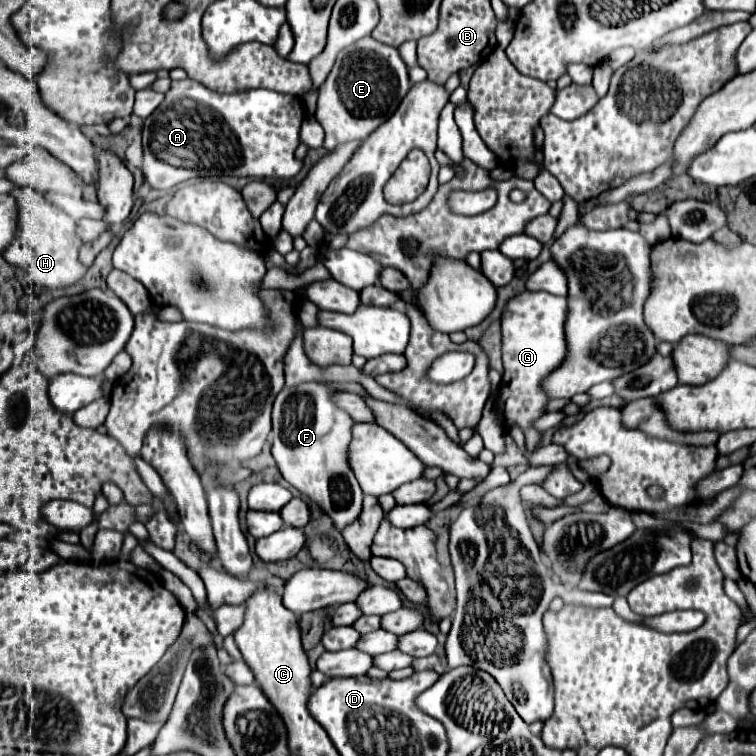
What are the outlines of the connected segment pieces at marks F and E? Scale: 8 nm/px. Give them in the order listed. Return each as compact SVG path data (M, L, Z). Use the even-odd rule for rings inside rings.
M306 382L306 384L292 386L292 388L284 386L278 392L278 396L274 400L274 408L272 408L272 434L274 434L272 456L274 456L282 476L294 488L298 488L302 494L306 494L308 498L318 502L320 508L324 512L328 512L328 516L332 516L336 528L342 530L344 524L350 524L350 520L354 520L360 514L362 488L348 464L348 444L352 440L354 420L348 412L336 408L336 404L332 400L334 392L338 392L334 386L320 384L320 382Z
M370 36L358 40L336 58L336 64L320 88L316 118L326 132L324 148L334 150L340 144L368 138L380 124L384 124L400 106L410 90L408 68L396 48L380 44Z

